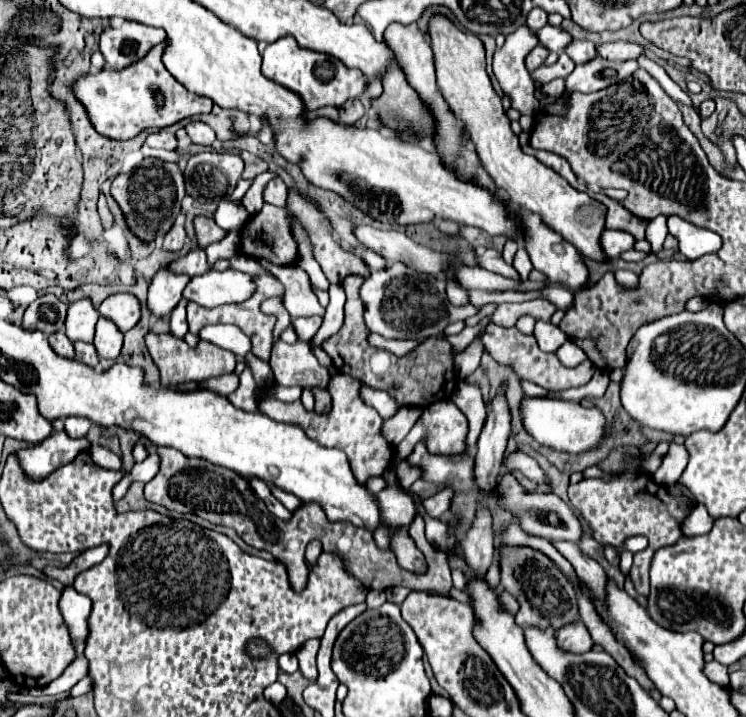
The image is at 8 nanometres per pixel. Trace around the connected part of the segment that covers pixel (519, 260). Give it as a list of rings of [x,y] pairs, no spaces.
[[[519,246],[519,250],[517,250],[517,254],[515,254],[515,260],[513,260],[513,266],[515,266],[515,270],[519,272],[519,276],[521,276],[523,280],[527,280],[529,272],[533,270],[533,266],[531,266],[529,254],[525,252],[525,248],[523,248],[523,246]]]

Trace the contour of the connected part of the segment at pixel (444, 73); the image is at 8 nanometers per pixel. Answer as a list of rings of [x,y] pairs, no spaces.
[[[445,16],[431,18],[429,36],[435,54],[437,86],[447,104],[451,106],[455,118],[467,130],[483,168],[487,170],[487,174],[491,174],[499,190],[505,190],[511,202],[523,212],[537,212],[547,226],[555,228],[555,232],[559,232],[567,242],[571,242],[583,256],[605,260],[603,252],[599,250],[599,234],[605,230],[603,206],[587,194],[573,190],[573,186],[565,178],[559,178],[559,174],[543,166],[535,156],[527,156],[521,150],[517,136],[511,130],[511,122],[505,116],[501,98],[495,94],[487,76],[485,48],[481,40],[473,34],[459,30]]]

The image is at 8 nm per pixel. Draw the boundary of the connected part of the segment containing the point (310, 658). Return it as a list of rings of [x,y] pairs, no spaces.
[[[311,640],[311,642],[305,642],[305,644],[299,648],[299,652],[295,654],[297,660],[299,660],[299,670],[301,670],[303,676],[309,678],[309,680],[315,680],[315,674],[317,674],[317,668],[315,668],[317,650],[319,650],[319,640]]]

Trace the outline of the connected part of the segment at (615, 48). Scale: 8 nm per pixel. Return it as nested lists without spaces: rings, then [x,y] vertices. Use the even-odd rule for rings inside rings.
[[[605,42],[597,46],[597,52],[607,60],[635,60],[643,54],[643,48],[635,42]]]

